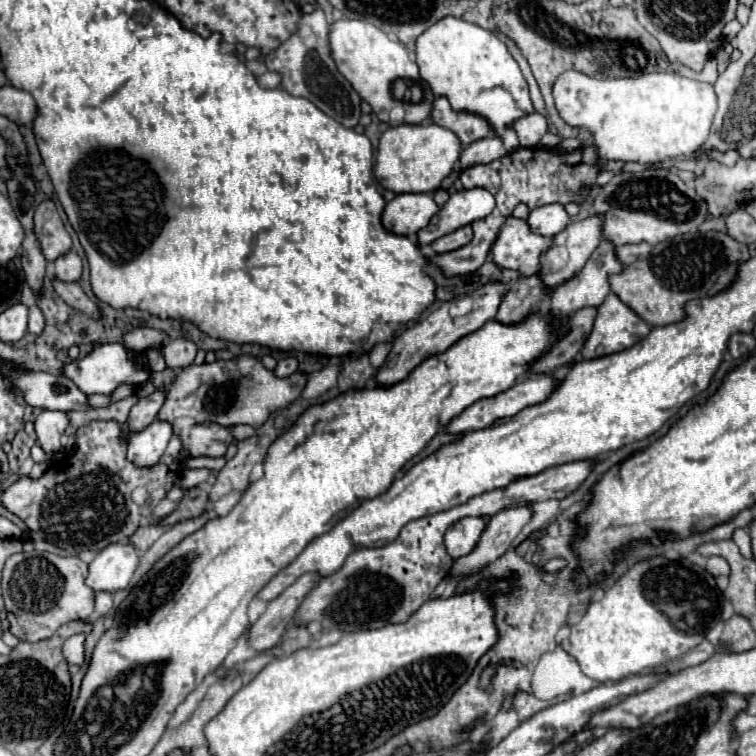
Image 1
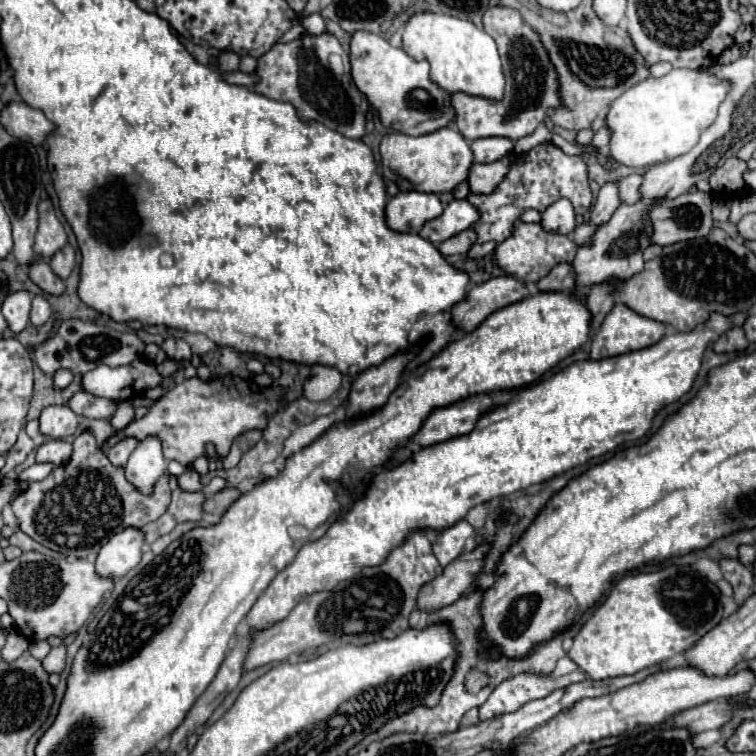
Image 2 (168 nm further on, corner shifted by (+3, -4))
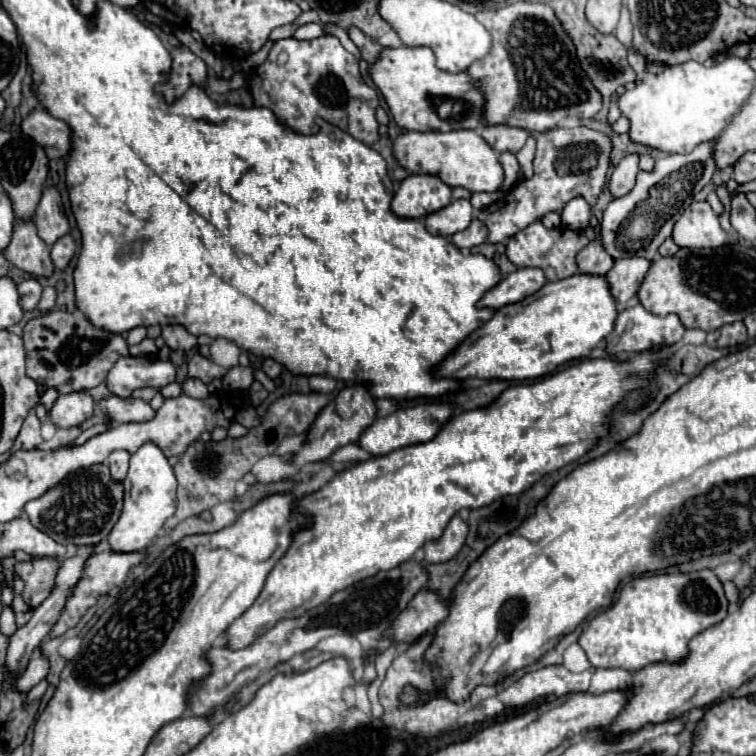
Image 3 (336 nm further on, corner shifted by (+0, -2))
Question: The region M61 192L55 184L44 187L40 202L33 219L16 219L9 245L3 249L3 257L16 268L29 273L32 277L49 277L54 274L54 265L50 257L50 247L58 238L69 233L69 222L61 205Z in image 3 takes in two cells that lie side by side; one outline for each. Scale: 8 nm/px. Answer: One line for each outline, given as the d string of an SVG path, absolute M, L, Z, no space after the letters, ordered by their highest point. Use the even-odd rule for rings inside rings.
M55 184L44 187L41 200L38 202L32 219L41 240L49 247L52 247L58 238L69 233L70 224L66 214L63 214L61 201L61 192Z
M16 219L9 245L3 257L16 268L32 277L49 277L54 274L50 247L41 240L32 219Z

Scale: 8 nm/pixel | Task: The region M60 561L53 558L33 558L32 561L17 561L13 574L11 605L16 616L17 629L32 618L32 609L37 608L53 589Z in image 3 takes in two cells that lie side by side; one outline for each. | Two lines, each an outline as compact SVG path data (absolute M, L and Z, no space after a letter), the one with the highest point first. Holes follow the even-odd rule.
M33 558L32 561L17 561L14 570L23 579L23 600L31 607L37 608L50 595L53 589L60 561L53 558Z
M13 574L13 590L11 591L11 605L16 616L17 629L29 622L32 618L32 609L23 600L22 593L24 589L23 579Z

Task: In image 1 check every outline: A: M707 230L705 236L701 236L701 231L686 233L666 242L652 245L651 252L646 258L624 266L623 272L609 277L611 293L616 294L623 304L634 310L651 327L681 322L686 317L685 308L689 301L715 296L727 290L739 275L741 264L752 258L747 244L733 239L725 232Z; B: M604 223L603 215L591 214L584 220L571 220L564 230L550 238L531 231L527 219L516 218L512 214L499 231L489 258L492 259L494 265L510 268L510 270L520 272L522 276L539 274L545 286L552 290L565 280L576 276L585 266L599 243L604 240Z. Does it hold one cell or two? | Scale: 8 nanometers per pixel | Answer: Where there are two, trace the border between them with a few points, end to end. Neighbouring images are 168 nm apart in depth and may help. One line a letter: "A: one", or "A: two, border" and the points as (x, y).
A: one
B: two, border (551, 238), (551, 244), (539, 257), (538, 273)

